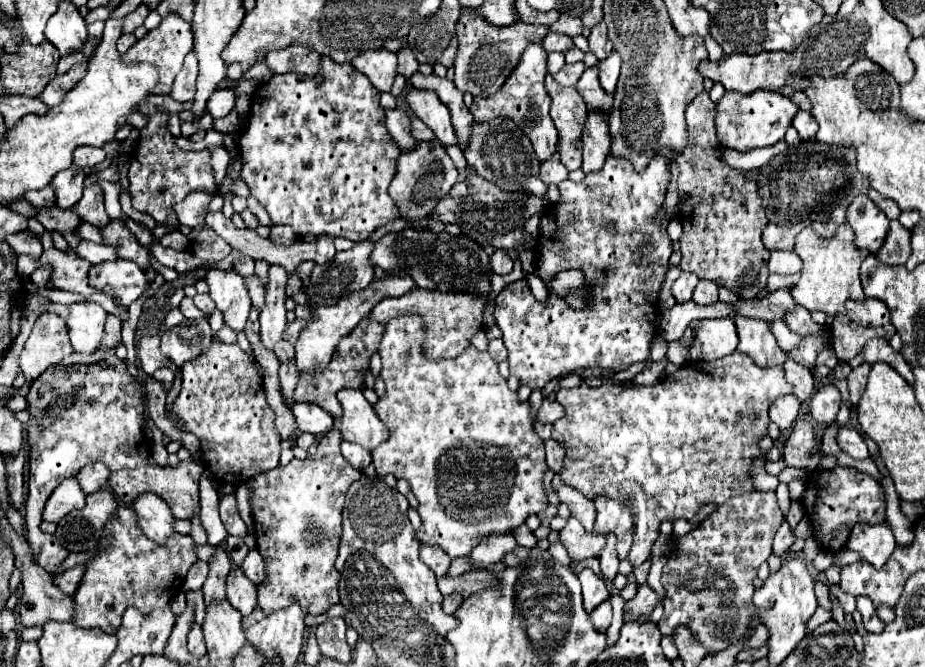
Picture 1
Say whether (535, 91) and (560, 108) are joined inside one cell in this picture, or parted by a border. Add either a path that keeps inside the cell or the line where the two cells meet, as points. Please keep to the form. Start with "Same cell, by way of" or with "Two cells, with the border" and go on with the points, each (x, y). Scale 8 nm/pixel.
Two cells, with the border (548, 74), (545, 79), (545, 89), (552, 99), (550, 116), (559, 134), (557, 150)

